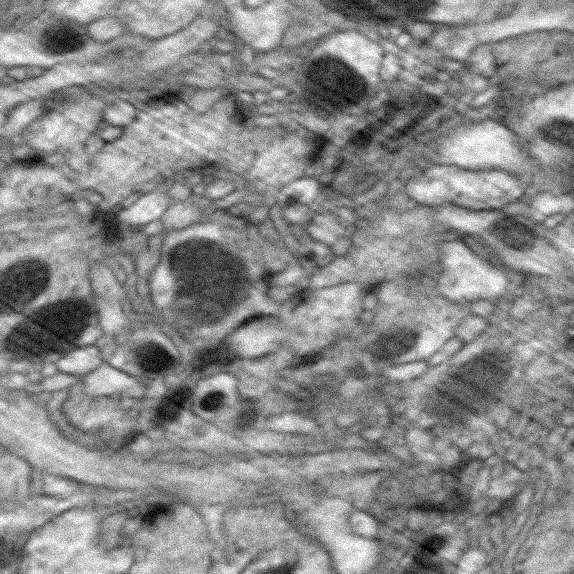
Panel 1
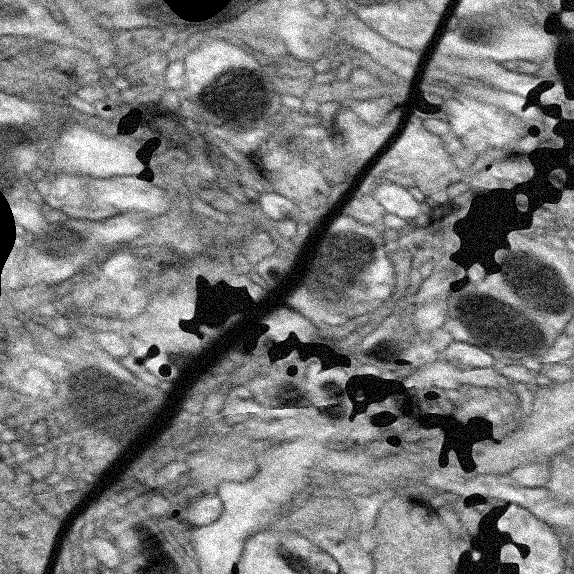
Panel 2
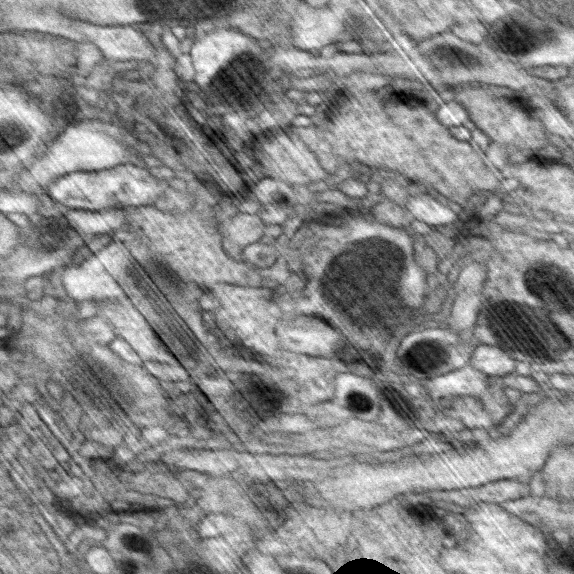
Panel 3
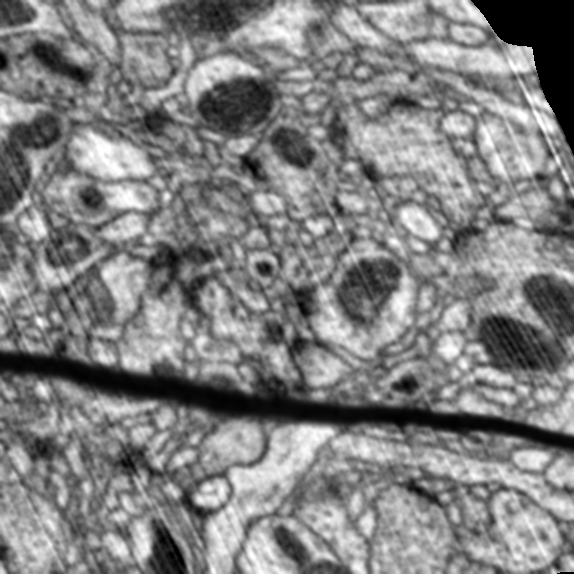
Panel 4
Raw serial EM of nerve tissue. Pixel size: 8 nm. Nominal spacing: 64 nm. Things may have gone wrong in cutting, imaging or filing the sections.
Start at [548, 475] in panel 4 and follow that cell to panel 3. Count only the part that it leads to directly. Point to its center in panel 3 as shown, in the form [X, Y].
[563, 471]

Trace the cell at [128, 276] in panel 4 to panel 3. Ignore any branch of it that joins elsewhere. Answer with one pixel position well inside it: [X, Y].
[103, 277]

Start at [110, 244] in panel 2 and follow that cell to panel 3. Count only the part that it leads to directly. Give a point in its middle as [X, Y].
[95, 223]

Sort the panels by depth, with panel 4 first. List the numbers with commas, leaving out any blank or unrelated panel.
4, 2, 1, 3

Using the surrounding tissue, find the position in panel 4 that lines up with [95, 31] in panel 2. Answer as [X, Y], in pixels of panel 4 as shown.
[101, 33]

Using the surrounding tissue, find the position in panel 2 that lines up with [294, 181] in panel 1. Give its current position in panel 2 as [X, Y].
[283, 196]

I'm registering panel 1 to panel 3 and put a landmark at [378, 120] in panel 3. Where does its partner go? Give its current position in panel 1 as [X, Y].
[195, 120]

